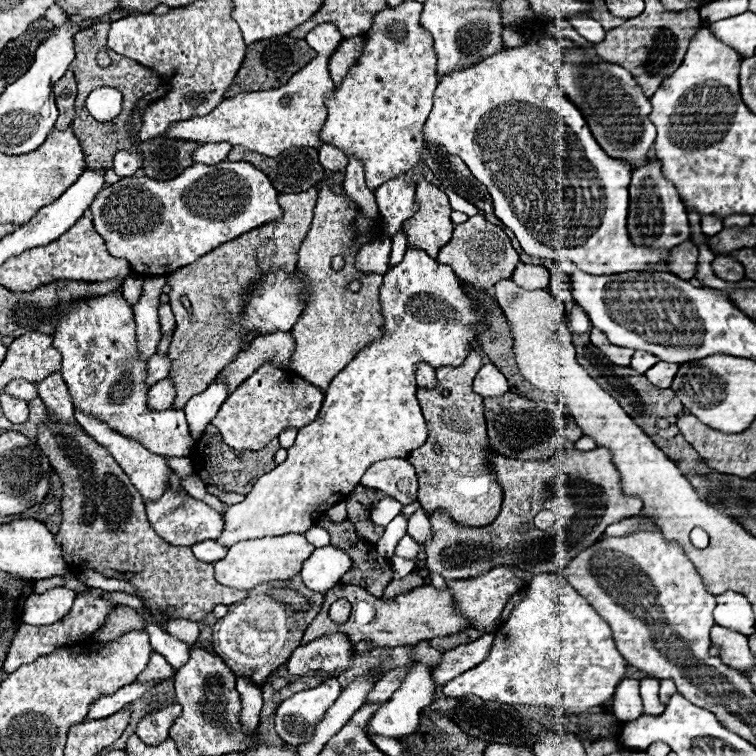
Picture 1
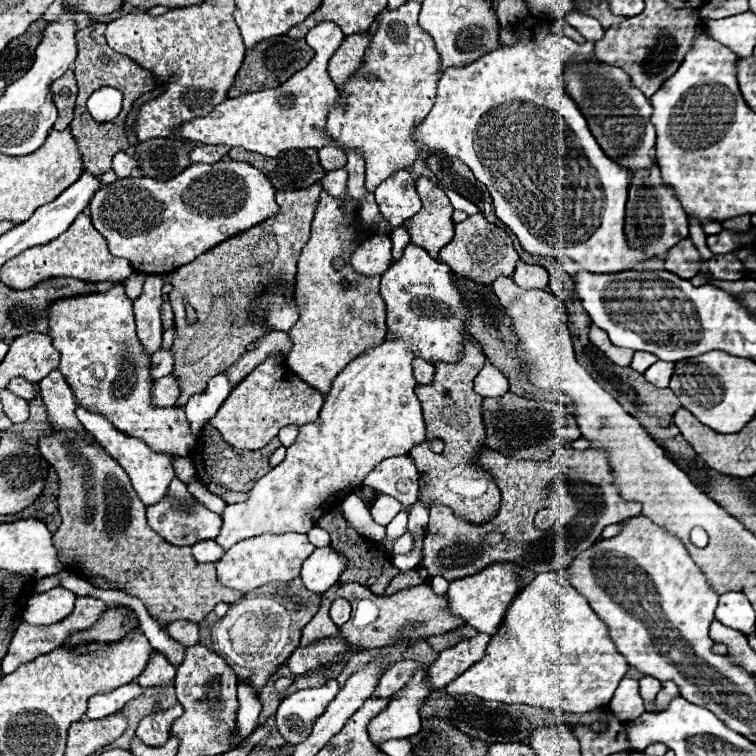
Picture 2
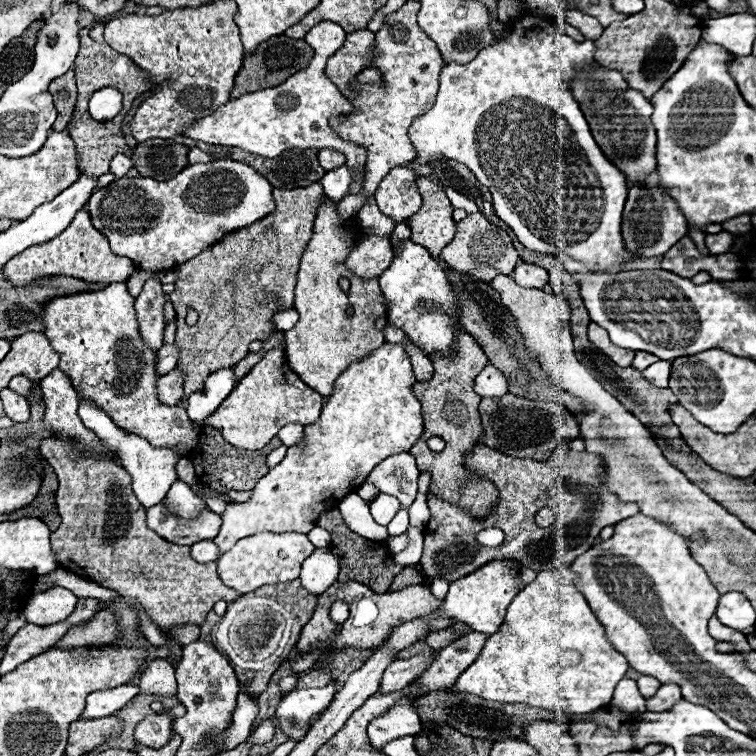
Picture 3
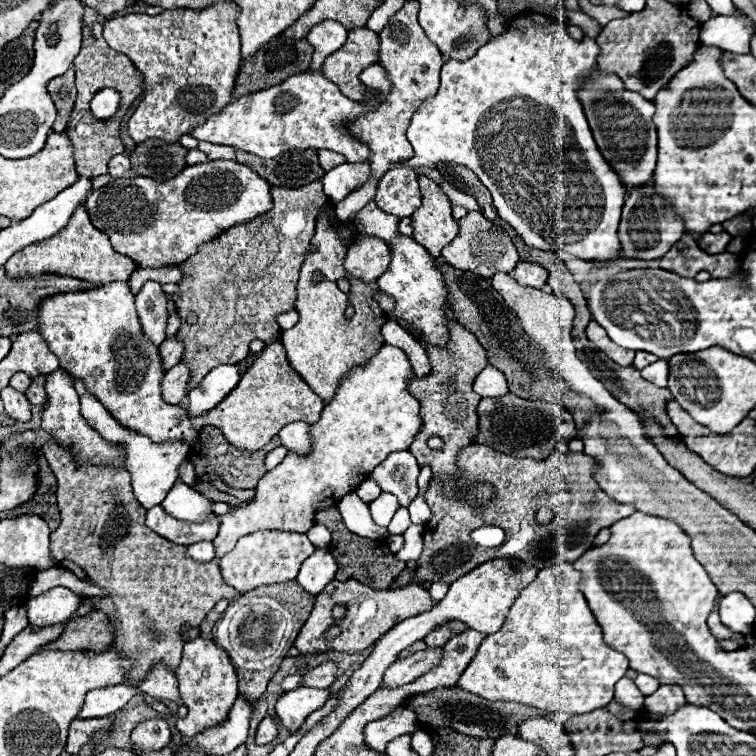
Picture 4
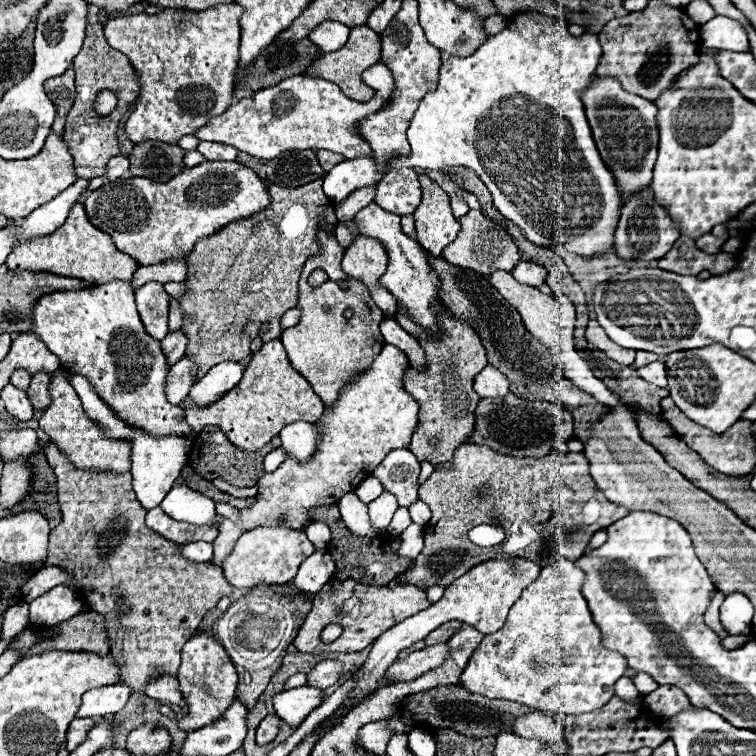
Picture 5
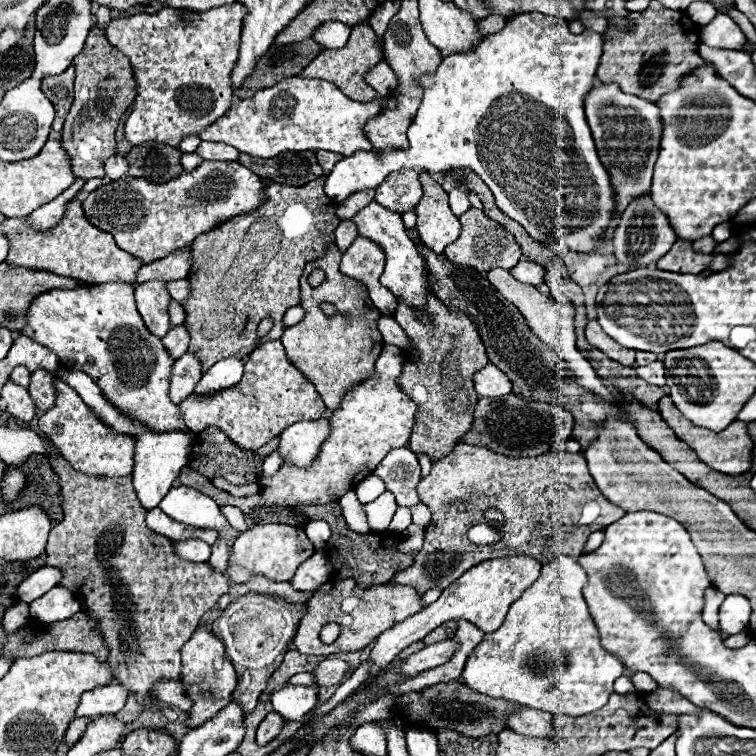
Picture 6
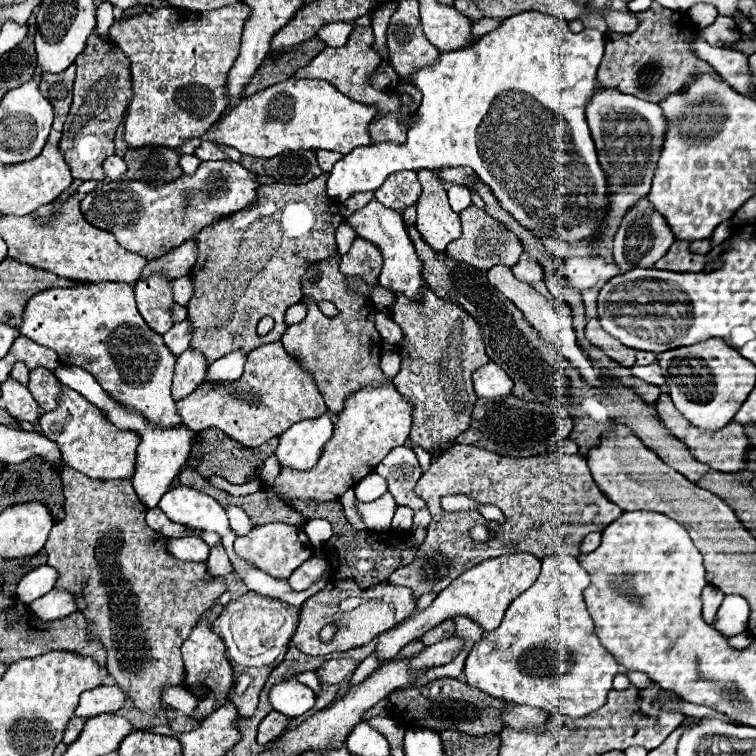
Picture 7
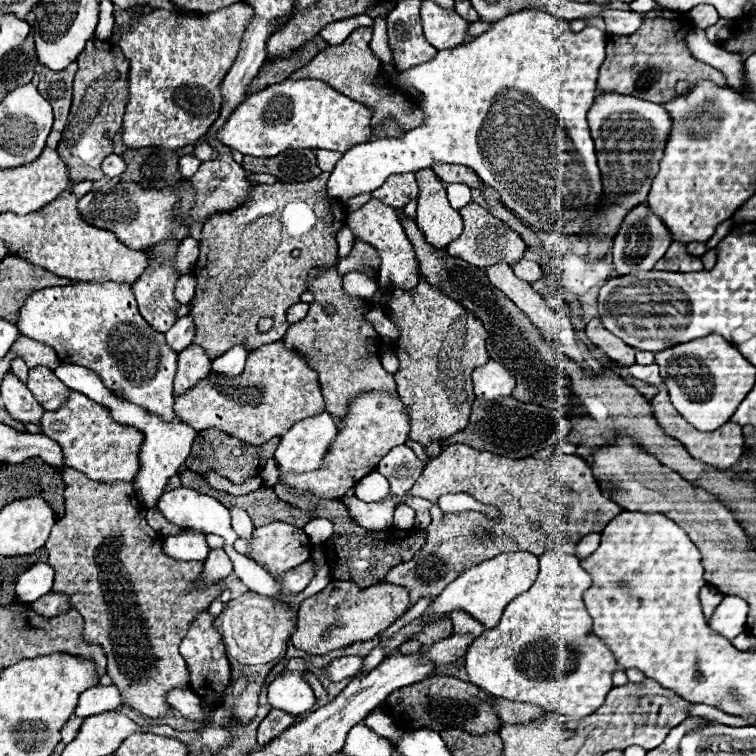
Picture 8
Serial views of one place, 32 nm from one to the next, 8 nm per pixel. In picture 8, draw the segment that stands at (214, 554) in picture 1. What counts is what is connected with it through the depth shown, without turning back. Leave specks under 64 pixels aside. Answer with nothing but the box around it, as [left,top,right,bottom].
[164,530,210,562]

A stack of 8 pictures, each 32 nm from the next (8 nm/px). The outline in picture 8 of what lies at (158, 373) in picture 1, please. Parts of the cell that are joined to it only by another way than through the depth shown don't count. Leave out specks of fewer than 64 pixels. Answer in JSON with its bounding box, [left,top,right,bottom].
[164,316,194,354]

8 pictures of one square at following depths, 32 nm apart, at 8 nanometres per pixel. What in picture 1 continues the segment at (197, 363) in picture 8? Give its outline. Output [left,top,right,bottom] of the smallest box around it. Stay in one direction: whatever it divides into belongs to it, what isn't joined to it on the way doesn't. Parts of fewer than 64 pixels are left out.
[148,378,176,410]

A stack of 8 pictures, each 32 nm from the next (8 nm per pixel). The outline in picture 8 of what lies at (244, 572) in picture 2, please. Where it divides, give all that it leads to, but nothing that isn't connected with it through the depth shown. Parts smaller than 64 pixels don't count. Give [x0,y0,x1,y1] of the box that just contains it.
[234,522,312,574]

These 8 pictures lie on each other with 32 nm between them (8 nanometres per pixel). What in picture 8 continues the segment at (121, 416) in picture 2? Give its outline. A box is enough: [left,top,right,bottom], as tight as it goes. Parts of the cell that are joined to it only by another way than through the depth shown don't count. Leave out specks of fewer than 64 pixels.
[18,282,178,422]

